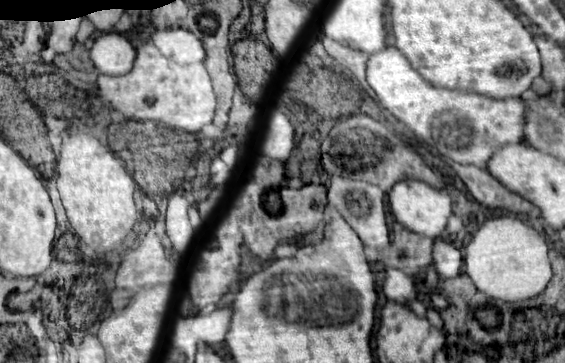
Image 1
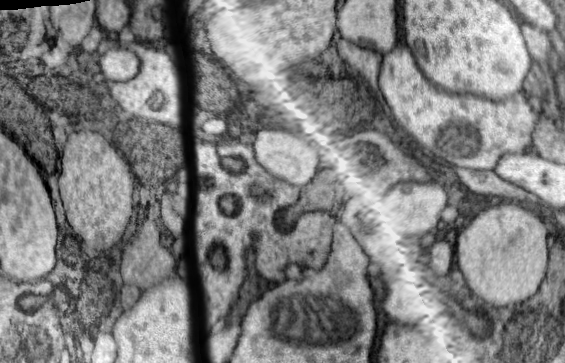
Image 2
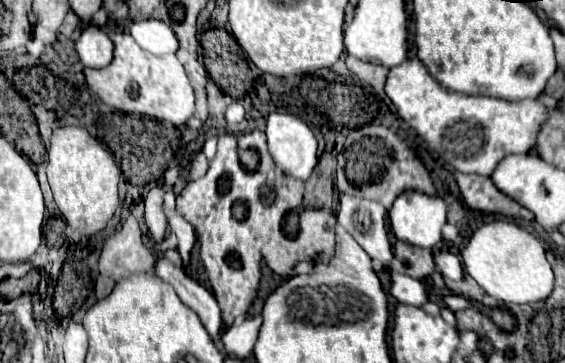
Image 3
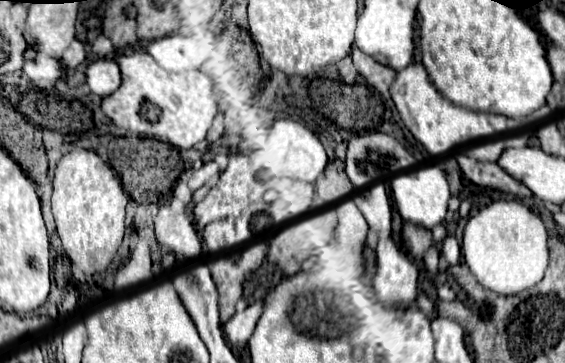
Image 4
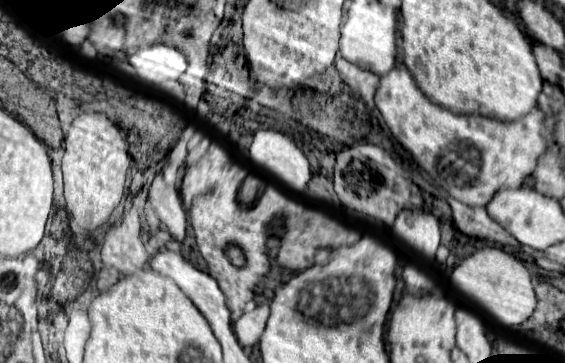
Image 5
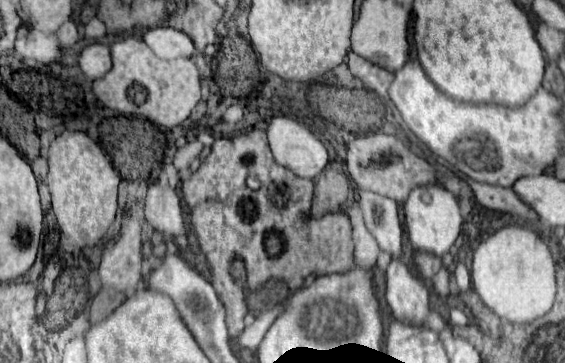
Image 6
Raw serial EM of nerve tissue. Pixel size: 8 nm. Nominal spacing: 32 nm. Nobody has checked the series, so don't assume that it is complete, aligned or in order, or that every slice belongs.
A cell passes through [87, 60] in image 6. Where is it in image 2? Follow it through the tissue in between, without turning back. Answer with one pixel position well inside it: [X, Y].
[119, 64]

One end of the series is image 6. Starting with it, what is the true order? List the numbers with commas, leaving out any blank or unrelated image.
6, 4, 5, 2, 3, 1

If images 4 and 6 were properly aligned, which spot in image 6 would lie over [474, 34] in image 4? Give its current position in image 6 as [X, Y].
[466, 23]

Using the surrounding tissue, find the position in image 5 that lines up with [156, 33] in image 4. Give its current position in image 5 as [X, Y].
[144, 42]

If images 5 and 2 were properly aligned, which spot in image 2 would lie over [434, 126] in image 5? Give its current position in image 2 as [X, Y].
[433, 109]

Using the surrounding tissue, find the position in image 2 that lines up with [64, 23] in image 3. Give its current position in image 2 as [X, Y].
[86, 37]

